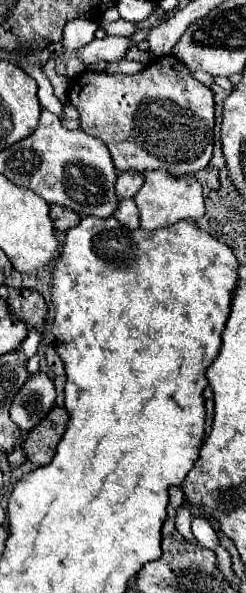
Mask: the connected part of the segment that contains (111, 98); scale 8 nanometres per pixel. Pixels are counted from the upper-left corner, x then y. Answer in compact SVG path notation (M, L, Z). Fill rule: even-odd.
M174 55L158 57L136 75L84 71L70 81L68 99L80 113L82 129L108 145L118 171L136 169L142 173L148 169L164 169L172 175L190 175L204 169L212 159L214 93L196 81Z

